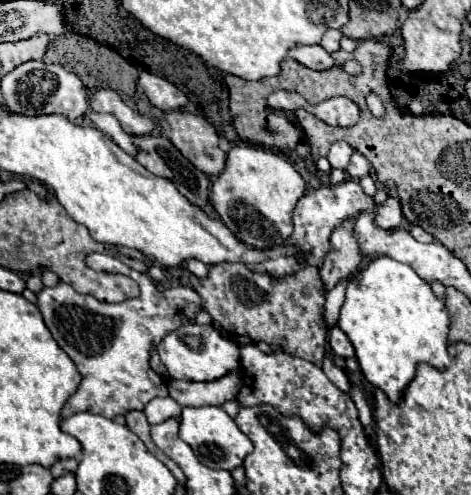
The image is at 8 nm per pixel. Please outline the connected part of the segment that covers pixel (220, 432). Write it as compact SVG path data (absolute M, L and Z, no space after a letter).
M220 406L184 408L180 416L180 438L192 448L194 456L208 468L214 470L234 470L242 466L248 452L252 452L252 442L240 432L236 422Z

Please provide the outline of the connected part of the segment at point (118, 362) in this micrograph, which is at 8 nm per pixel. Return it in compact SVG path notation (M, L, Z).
M93 253L85 262L94 270L130 276L142 288L142 296L120 304L106 304L94 296L82 296L70 284L60 282L56 288L42 288L38 294L38 310L58 346L76 362L82 374L82 384L64 404L62 418L76 412L114 418L130 410L142 410L156 396L168 396L166 380L150 368L150 352L154 342L160 344L166 334L184 324L192 324L202 310L202 300L188 286L158 292L150 276L128 268L116 256Z

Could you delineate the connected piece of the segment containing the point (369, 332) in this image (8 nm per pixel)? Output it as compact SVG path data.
M378 256L374 260L370 260L370 264L356 272L348 286L346 286L346 300L344 306L340 310L340 320L338 326L348 334L354 350L356 350L356 360L360 364L360 370L364 374L364 378L378 390L382 390L390 402L398 404L408 388L408 384L412 382L412 378L416 376L416 366L418 364L430 364L436 370L446 370L450 366L450 358L448 358L448 324L450 324L450 316L448 310L444 306L444 302L440 302L432 288L406 264L392 260L388 256Z

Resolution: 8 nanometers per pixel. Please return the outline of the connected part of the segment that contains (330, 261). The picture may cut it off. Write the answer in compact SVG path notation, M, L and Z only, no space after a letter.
M346 220L332 234L332 252L328 252L324 266L320 268L320 280L324 290L332 290L338 282L350 278L360 264L362 256L358 252L356 238L352 236L352 220Z

